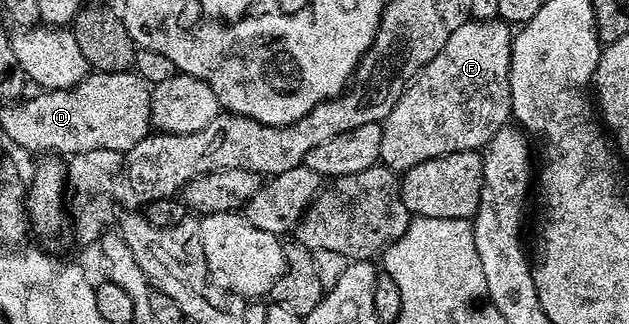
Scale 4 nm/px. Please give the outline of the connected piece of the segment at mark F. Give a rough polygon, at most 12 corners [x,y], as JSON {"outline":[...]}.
{"outline":[[468,20],[403,87],[379,162],[479,150],[511,118],[513,30]]}

